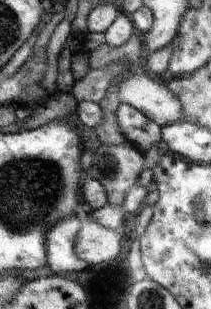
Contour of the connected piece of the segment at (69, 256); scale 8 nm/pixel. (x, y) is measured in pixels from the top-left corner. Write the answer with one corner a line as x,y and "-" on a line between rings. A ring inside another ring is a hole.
66,218
46,232
47,264
53,269
53,273
79,273
91,267
76,251
79,230
79,219

